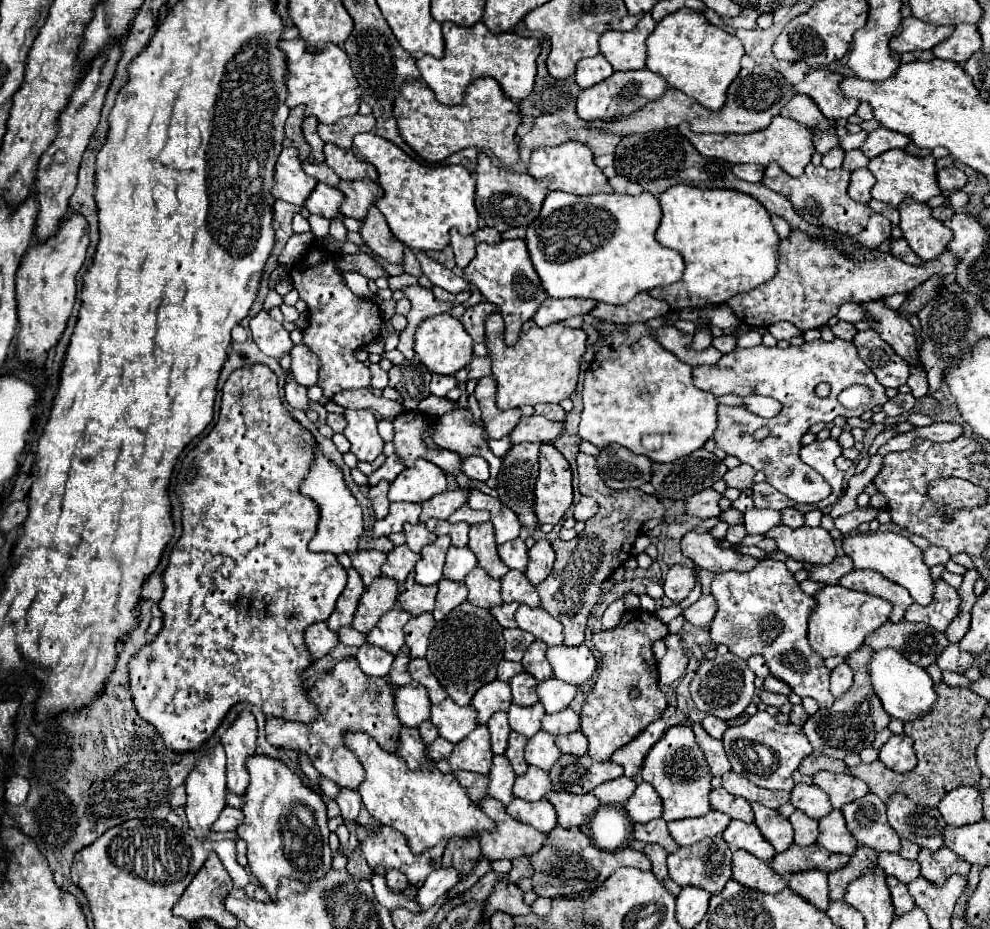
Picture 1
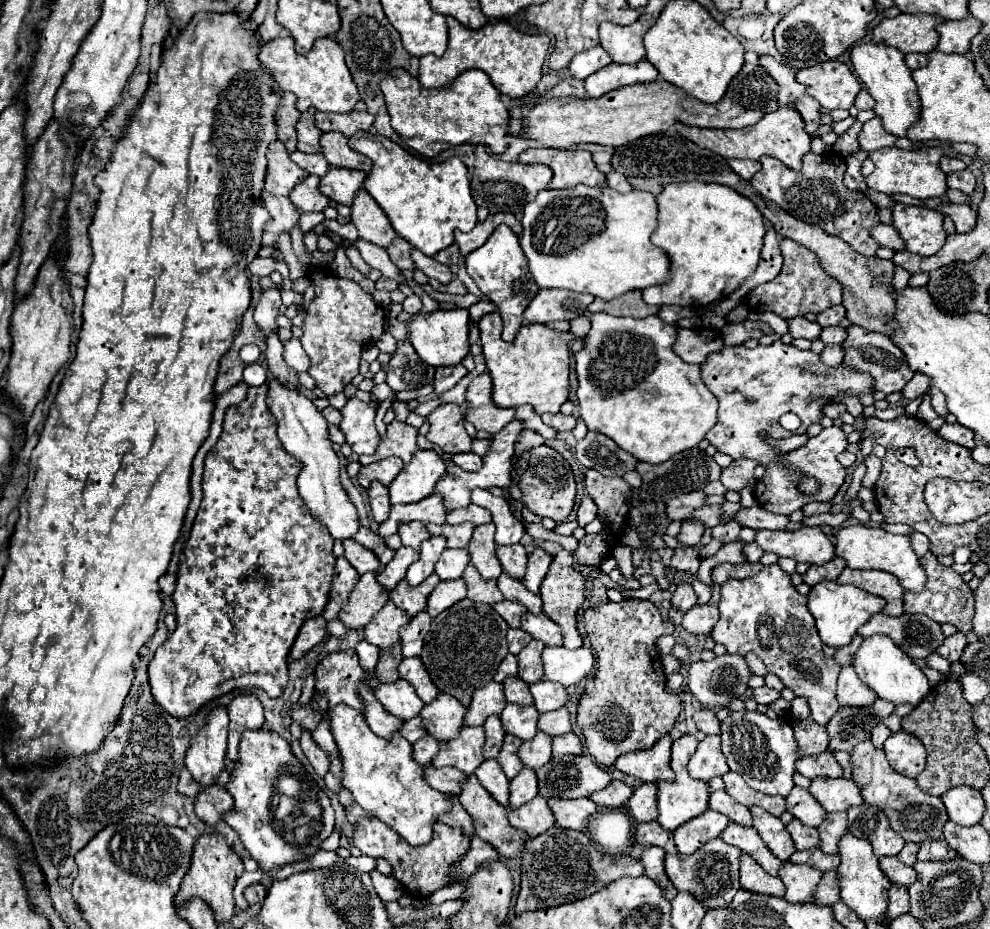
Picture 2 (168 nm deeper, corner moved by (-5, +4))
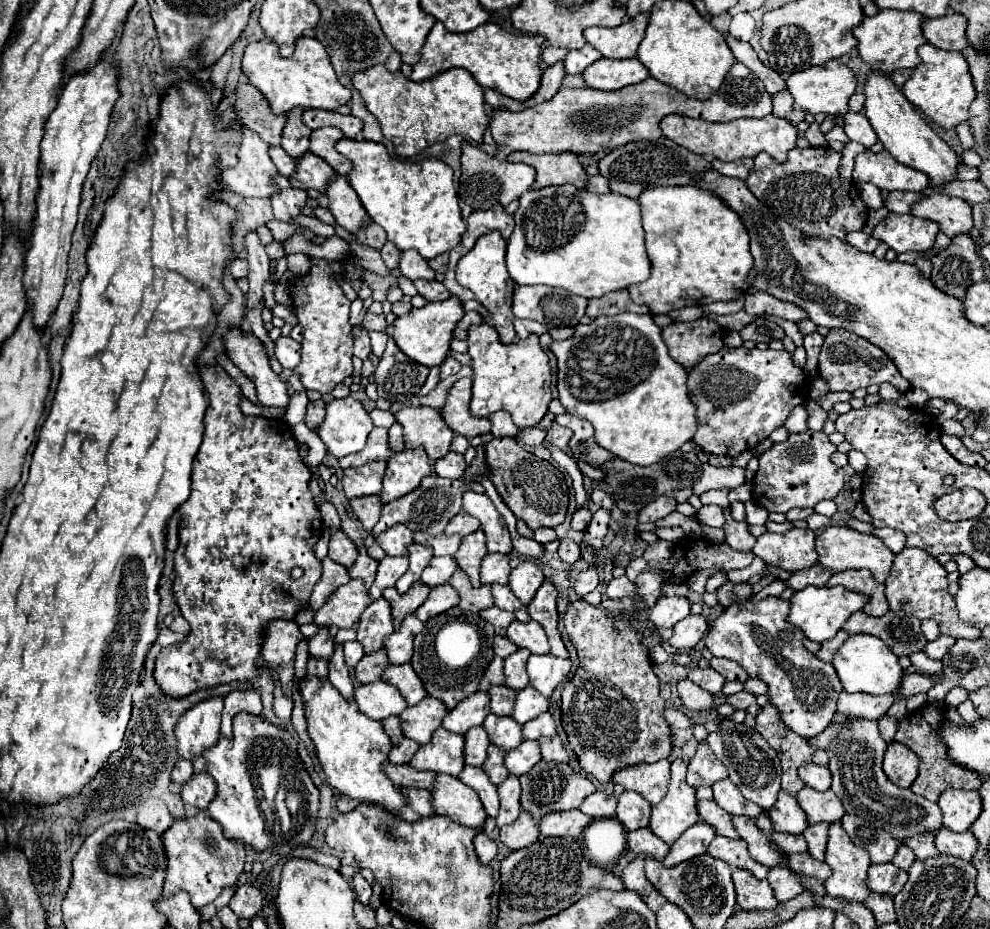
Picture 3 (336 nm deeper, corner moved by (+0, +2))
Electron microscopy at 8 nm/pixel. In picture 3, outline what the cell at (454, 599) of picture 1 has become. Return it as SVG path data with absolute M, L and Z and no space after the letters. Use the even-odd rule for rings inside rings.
M441 584L441 586L431 588L429 598L419 606L415 616L421 622L427 622L429 618L433 618L433 616L457 606L457 604L459 604L459 594L449 584Z

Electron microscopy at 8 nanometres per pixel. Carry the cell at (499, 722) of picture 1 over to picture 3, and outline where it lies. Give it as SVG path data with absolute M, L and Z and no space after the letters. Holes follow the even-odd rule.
M483 726L471 728L471 730L465 734L465 748L463 748L465 764L469 764L469 766L481 766L483 760L487 758L487 746L489 746L489 744L491 744L491 742L489 742Z

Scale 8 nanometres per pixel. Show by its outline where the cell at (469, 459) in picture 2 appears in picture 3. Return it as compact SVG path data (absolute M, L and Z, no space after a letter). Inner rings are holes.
M447 452L441 460L435 462L435 474L443 478L451 478L451 480L463 478L465 470L467 470L467 464L463 460L463 454L457 454L457 452Z

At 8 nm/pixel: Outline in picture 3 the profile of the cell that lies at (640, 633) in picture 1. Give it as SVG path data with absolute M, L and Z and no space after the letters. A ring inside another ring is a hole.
M585 600L569 604L567 612L563 614L563 626L577 650L579 666L561 690L561 724L571 750L577 754L579 766L589 776L605 784L621 768L643 762L651 764L667 758L673 748L671 728L663 720L659 678L651 670L651 658L647 648L641 646L641 634L631 630L631 626L623 620L615 622L611 616L603 614L599 608L587 604Z

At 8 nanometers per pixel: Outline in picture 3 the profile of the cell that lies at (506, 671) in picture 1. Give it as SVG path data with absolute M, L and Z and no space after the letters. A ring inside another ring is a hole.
M493 658L491 666L487 666L481 682L479 682L479 690L487 692L487 688L491 688L493 684L503 684L505 674L503 674L503 660L501 658Z

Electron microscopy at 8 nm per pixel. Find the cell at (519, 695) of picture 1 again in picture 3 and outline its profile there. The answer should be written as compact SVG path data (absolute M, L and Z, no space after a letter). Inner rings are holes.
M491 686L489 688L489 698L491 698L491 712L497 716L509 716L513 712L513 704L515 704L515 690L507 688L507 686Z

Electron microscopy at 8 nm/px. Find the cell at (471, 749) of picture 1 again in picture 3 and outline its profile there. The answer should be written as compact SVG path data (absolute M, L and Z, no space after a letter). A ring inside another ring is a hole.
M437 728L431 742L419 746L415 758L411 758L409 766L415 770L431 770L457 776L463 770L463 736L447 732L445 728Z

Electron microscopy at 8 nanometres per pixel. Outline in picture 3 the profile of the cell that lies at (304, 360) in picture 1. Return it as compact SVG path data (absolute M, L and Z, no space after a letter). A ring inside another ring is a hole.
M279 338L275 342L275 358L281 362L283 368L295 368L299 364L299 350L301 344L293 338Z

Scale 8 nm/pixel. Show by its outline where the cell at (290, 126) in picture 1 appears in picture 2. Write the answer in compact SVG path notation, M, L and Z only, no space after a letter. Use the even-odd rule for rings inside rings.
M274 86L274 92L278 92L282 96L282 104L276 110L276 120L278 120L278 140L282 140L288 148L288 152L296 152L296 120L300 118L300 110L296 108L296 96L292 96L290 92L280 92Z

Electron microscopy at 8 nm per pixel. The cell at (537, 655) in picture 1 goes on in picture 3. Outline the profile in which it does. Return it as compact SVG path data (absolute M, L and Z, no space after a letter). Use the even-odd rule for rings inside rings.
M521 648L521 650L517 650L515 654L511 654L505 660L505 686L507 688L523 690L529 684L527 670L525 670L525 664L527 664L527 658L529 656L531 656L531 652Z

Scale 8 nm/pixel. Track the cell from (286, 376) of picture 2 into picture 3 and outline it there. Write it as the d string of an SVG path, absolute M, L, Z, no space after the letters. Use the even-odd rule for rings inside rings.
M263 302L251 310L245 308L245 318L243 318L243 330L251 332L253 336L257 336L261 340L261 344L265 346L267 354L273 354L273 340L267 336L267 330L263 328L263 320L261 320L261 310L263 310Z

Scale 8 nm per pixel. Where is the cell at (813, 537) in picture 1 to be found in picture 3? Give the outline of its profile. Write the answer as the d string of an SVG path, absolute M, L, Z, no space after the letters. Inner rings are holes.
M791 528L783 534L765 532L757 538L753 554L771 566L779 566L787 572L799 572L817 562L815 534L809 528Z

